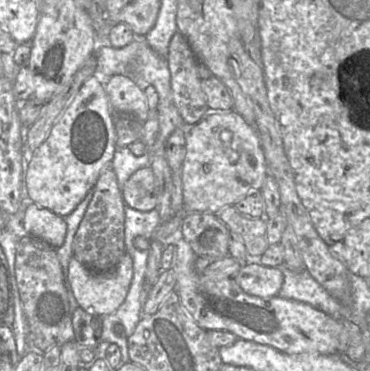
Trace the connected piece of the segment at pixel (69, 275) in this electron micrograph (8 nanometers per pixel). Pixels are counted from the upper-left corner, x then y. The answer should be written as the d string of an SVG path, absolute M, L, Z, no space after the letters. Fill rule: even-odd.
M125 253L115 268L109 272L92 272L75 257L69 261L66 271L66 282L78 306L84 311L97 316L112 314L120 307L125 301L133 277L132 258L128 253Z

